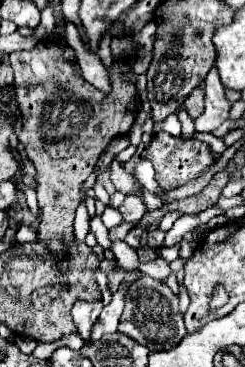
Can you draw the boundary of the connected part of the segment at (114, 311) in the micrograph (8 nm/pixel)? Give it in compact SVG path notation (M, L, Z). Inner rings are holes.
M127 276L127 278L123 280L121 288L113 294L113 300L103 308L103 312L101 312L101 316L99 316L99 322L95 322L95 326L93 326L93 330L91 330L89 342L99 340L103 334L117 330L119 316L121 316L121 312L123 312L123 302L125 302L125 288L127 288L127 284L129 284L131 280L135 280L135 276Z

